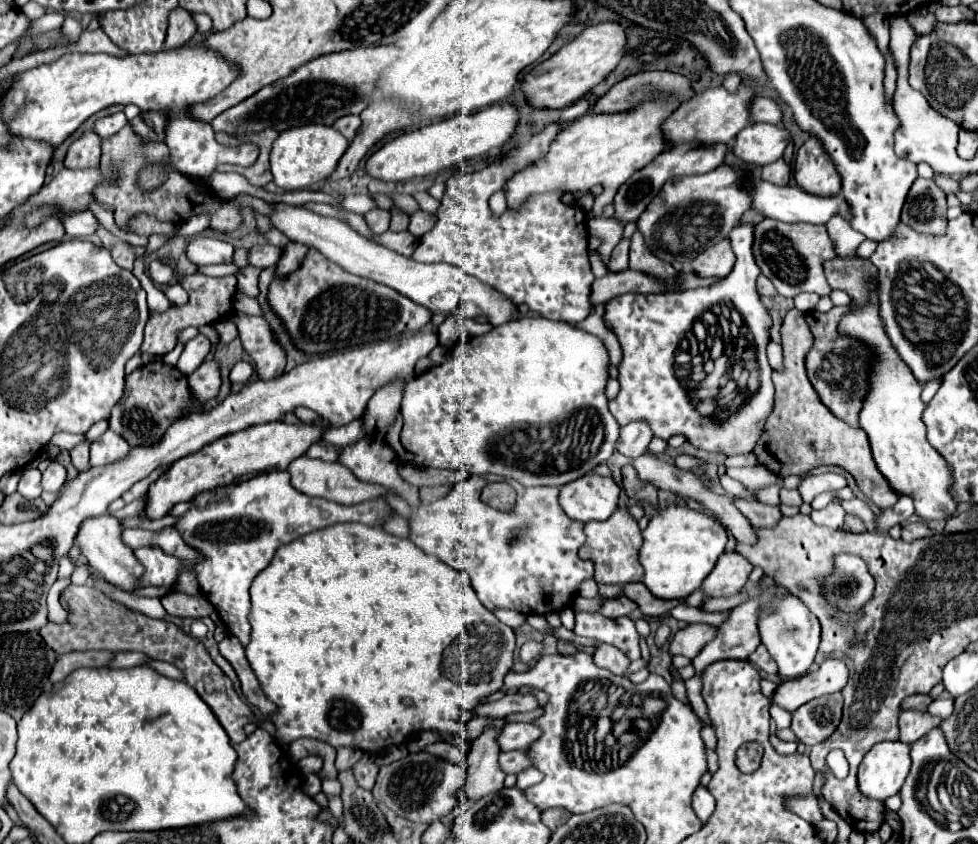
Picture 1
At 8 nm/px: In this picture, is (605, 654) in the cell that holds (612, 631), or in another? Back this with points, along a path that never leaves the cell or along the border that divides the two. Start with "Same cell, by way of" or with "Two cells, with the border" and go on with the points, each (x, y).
Two cells, with the border (598, 643), (609, 643), (616, 646), (625, 653), (625, 656), (630, 661)

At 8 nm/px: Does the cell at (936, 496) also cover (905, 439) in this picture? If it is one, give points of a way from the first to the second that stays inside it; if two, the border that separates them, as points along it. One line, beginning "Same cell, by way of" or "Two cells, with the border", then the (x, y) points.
Same cell, by way of (932, 483)

